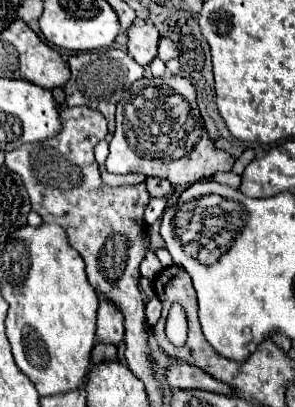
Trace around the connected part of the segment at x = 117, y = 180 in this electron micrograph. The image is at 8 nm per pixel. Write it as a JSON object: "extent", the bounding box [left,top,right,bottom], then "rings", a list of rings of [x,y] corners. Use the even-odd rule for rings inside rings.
{"extent":[102,172,146,186],"rings":[[[102,172],[102,180],[108,184],[108,186],[128,186],[128,184],[140,184],[144,182],[146,177],[139,174],[127,174],[116,175],[110,174],[110,172]]]}

